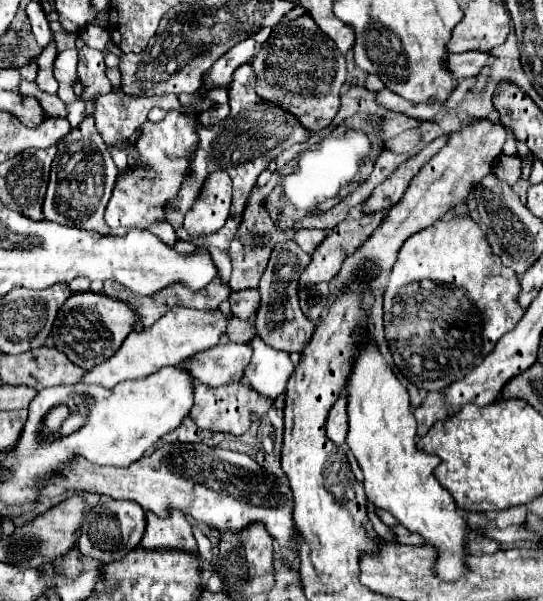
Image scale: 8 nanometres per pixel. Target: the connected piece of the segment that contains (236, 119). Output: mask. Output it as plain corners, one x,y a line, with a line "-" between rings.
246,63
242,67
238,67
234,71
234,79
228,87
230,93
230,115
222,121
216,123
214,127
204,127
200,125
198,129
198,149
194,151
194,159
192,159
192,167
190,167
190,177
186,179
186,183
180,189
180,197
178,201
172,201
166,217
168,223
176,229
176,235
180,241
196,241
196,237
192,237
188,231
184,231
184,215
188,213
188,209
198,201
200,189
204,185
204,181
208,179
208,175
212,171
226,171
232,179
232,207
230,207
230,219
228,223
212,233
212,237
202,235
202,245
208,247
218,247
222,251
226,251
230,247
230,241
236,235
236,229
240,227
240,219
250,195
250,189
256,185
258,175
268,169
268,163
272,159
276,159
284,149
292,147
294,143
304,143
310,135
308,131
304,131
304,127
300,127
300,121
294,115
288,115
288,111
284,111
282,107
276,107
272,103
272,109
266,105
262,105
262,99
256,95
254,91
256,87
256,73
252,71
252,65

